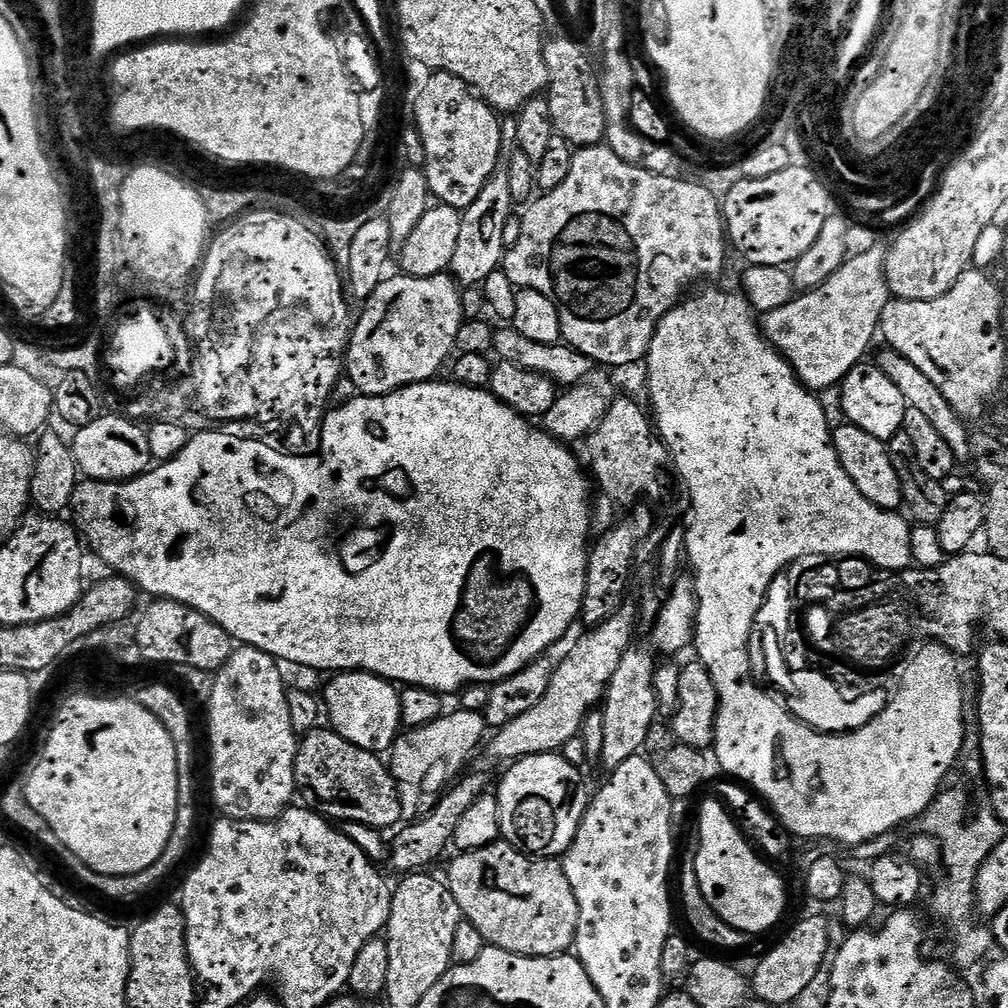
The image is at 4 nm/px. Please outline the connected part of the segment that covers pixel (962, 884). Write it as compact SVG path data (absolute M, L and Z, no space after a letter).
M954 786L945 787L935 797L931 806L917 817L916 826L918 826L917 833L929 834L939 839L942 845L942 866L944 870L948 870L931 894L928 908L934 917L948 918L952 926L950 932L954 940L951 963L958 970L961 969L960 967L972 968L980 963L983 965L993 955L991 952L992 948L994 949L994 941L991 927L978 919L976 879L978 870L982 870L982 862L986 862L994 846L1002 842L1006 834L1005 821L1001 820L988 806L984 806L981 812L976 812L972 816L971 810L968 809L967 790Z

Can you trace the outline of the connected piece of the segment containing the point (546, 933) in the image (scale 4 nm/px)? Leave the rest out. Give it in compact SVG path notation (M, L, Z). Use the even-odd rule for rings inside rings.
M497 842L456 854L448 868L446 883L454 894L454 902L458 902L461 917L478 926L485 945L519 956L563 956L575 945L578 898L574 898L570 882L566 882L559 859L530 856L518 851L512 844Z

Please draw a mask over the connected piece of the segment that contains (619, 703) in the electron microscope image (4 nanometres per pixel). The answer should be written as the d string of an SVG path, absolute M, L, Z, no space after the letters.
M630 650L622 654L622 662L618 662L618 670L614 670L614 678L608 684L602 701L604 721L599 763L605 764L605 769L608 770L622 766L626 758L637 755L643 749L646 734L650 734L653 724L658 720L656 691L652 685L658 660L648 652L636 651Z

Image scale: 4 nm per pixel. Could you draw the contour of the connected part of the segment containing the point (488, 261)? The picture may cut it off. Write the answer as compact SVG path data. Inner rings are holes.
M505 117L501 121L501 130L502 146L499 150L498 166L495 167L490 181L486 182L486 186L478 194L478 198L461 213L457 249L454 250L449 271L452 278L464 288L483 285L486 278L501 267L506 251L503 231L506 228L506 222L514 214L515 205L513 194L510 192L509 164L510 158L517 149L516 118Z

